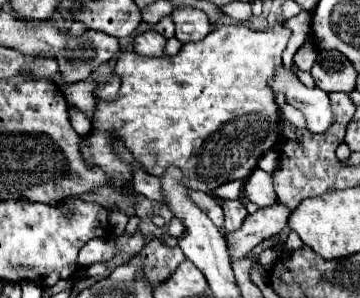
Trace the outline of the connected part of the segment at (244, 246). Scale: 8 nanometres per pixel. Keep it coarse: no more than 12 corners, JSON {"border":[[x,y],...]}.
{"border":[[277,201],[227,233],[231,257],[279,235],[291,209]]}

